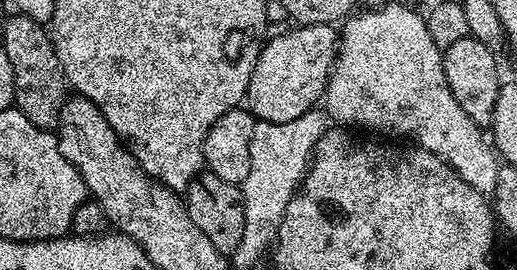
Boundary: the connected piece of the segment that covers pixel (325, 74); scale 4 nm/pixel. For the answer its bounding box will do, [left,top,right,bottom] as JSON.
[247,24,338,124]

